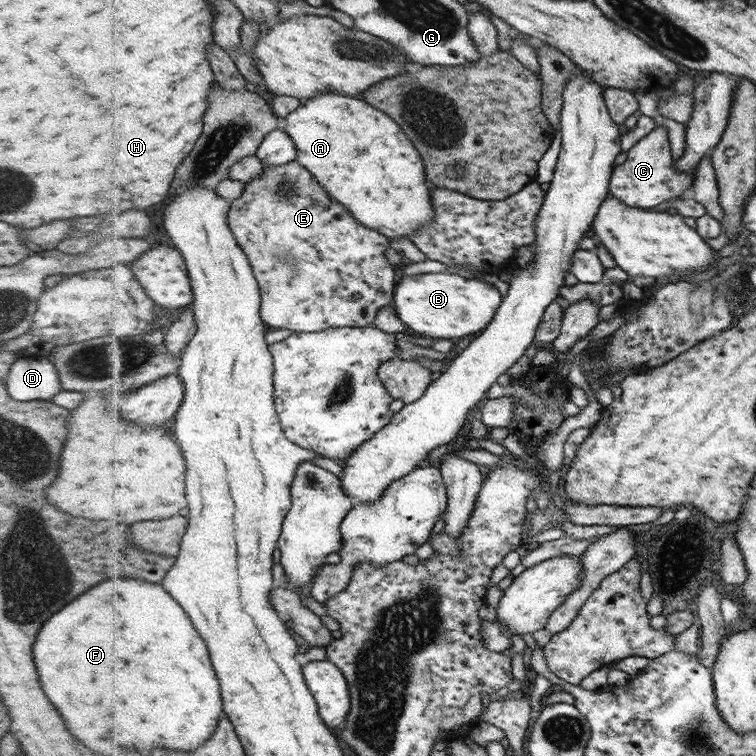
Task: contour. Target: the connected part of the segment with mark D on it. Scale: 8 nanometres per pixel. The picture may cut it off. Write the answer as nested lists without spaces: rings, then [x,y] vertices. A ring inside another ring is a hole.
[[[20,358],[12,364],[5,380],[8,394],[19,401],[47,400],[62,390],[56,367],[46,358]]]

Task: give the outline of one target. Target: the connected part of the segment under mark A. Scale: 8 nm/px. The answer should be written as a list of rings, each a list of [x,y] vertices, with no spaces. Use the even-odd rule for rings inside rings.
[[[323,92],[304,101],[288,115],[283,126],[296,142],[299,150],[297,161],[309,168],[331,196],[350,209],[360,224],[391,239],[409,238],[417,228],[433,222],[433,186],[428,182],[421,153],[392,118],[362,99],[337,92]]]

